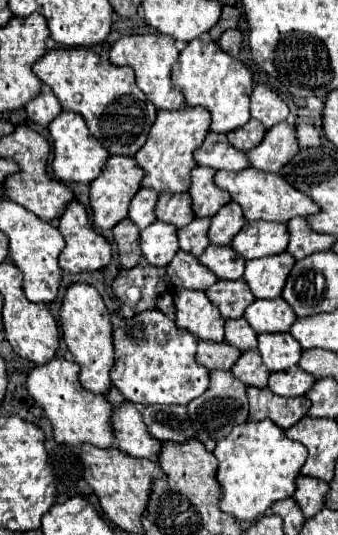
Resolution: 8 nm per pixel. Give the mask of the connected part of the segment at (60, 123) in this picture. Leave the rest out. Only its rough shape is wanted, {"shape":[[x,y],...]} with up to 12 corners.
{"shape":[[62,111],[50,125],[52,173],[90,183],[108,151],[80,113]]}

